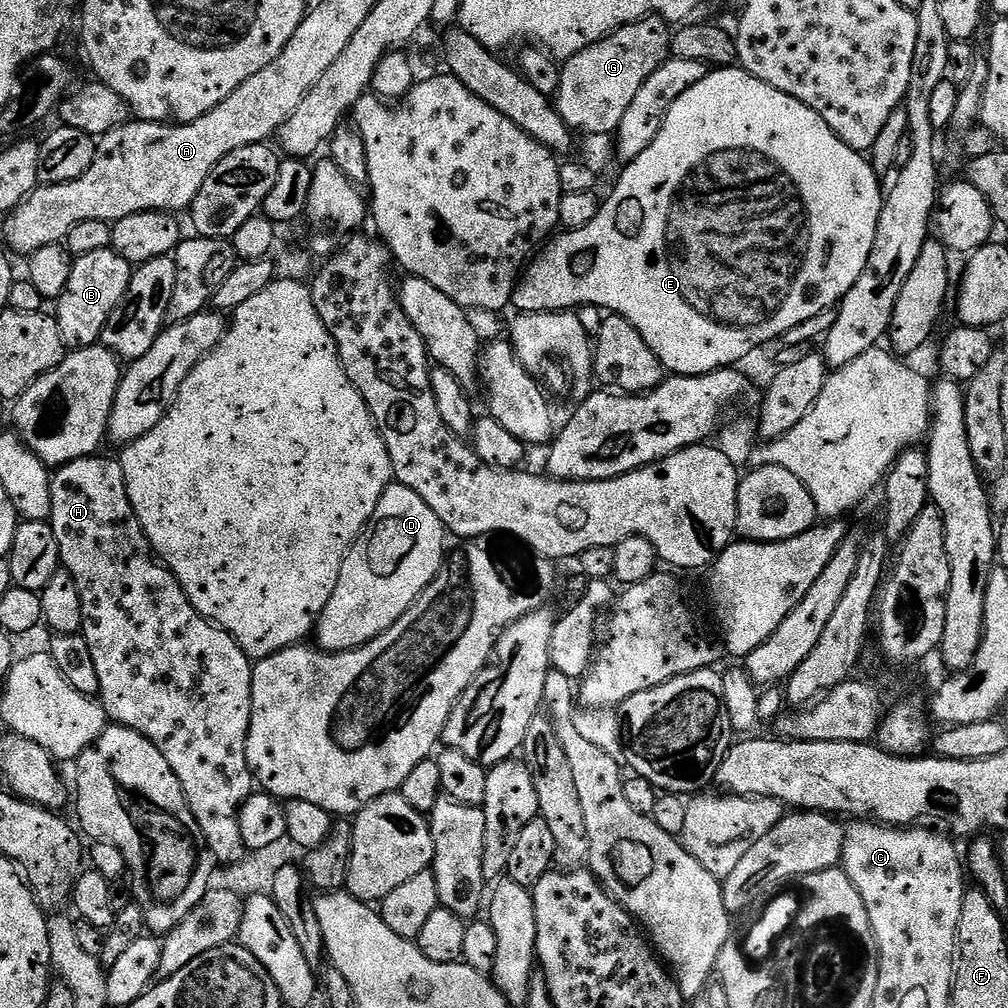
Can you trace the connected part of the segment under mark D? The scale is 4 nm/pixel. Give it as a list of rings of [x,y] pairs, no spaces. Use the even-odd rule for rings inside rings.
[[[389,484],[372,520],[342,562],[338,586],[316,620],[315,643],[325,652],[349,652],[390,630],[444,567],[444,536],[444,523],[414,490]]]

